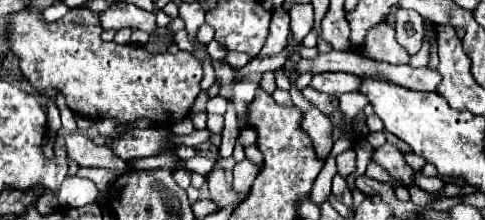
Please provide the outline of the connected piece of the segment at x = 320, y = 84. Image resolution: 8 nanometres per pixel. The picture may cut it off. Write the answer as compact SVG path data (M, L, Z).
M318 73L314 75L312 83L318 91L326 91L328 95L334 95L334 97L340 97L342 93L346 91L360 91L360 85L362 85L362 79L356 77L356 75L350 75L350 73Z

